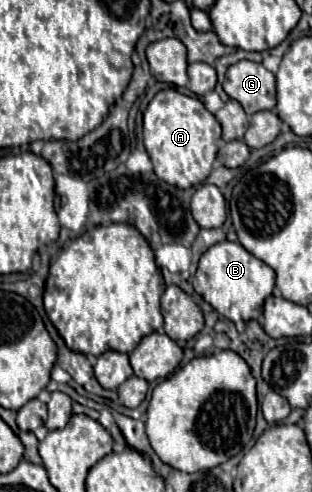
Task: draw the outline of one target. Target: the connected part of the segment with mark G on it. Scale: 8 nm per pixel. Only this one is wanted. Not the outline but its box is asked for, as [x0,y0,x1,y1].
[223,60,275,116]

